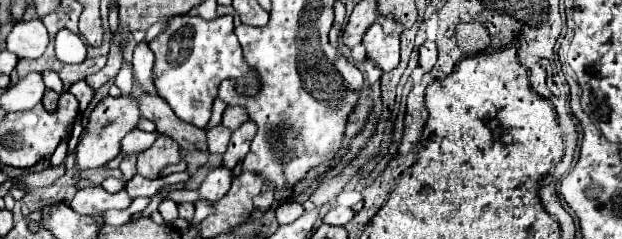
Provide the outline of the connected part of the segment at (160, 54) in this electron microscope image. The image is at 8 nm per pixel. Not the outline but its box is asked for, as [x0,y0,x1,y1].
[149,16,255,128]

